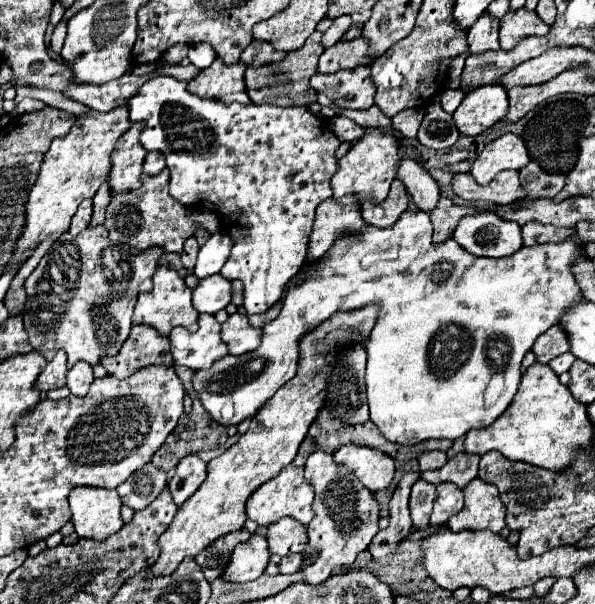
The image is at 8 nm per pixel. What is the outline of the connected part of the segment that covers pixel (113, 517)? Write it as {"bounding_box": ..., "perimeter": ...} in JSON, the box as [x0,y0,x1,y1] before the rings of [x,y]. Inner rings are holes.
{"bounding_box":[69,488,123,540],"perimeter":[[[75,488],[69,496],[75,532],[81,538],[107,540],[117,534],[123,526],[121,520],[121,498],[117,490],[103,488]]]}

